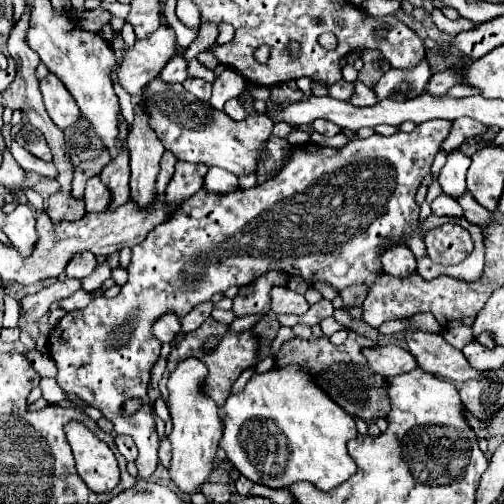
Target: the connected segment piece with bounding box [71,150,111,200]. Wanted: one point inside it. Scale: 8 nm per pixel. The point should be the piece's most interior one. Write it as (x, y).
(82, 172)

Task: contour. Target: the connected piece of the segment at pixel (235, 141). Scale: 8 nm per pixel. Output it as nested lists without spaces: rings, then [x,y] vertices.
[[[161,78],[147,84],[139,106],[147,114],[149,126],[157,132],[163,146],[173,152],[177,160],[219,166],[235,176],[249,174],[257,168],[259,152],[263,150],[263,144],[271,136],[273,128],[273,120],[269,116],[257,114],[243,122],[233,122],[225,112],[215,112],[215,108],[207,102],[191,96],[181,84],[167,84]]]

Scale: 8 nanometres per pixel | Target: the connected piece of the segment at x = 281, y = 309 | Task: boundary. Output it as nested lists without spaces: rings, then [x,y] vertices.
[[[279,286],[279,288],[271,290],[271,306],[273,306],[271,310],[277,316],[279,314],[297,314],[297,316],[301,316],[309,310],[307,300],[301,294],[289,290],[287,286]]]

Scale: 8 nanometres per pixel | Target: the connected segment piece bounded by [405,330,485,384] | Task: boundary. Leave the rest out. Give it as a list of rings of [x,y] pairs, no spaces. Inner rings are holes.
[[[405,330],[405,340],[417,364],[433,376],[441,376],[457,384],[481,380],[485,376],[485,372],[469,366],[463,352],[455,350],[441,334],[431,334],[423,330]]]

